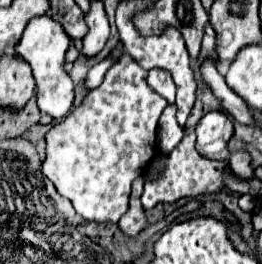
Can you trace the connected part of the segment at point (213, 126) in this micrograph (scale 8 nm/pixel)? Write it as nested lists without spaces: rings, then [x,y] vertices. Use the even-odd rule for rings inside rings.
[[[224,111],[206,113],[196,125],[196,149],[206,159],[228,161],[230,153],[226,149],[234,129]]]

